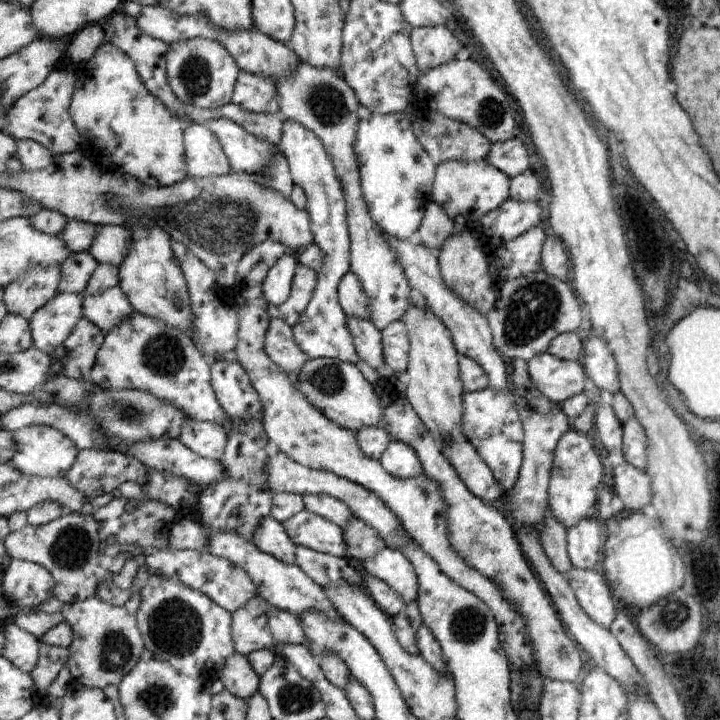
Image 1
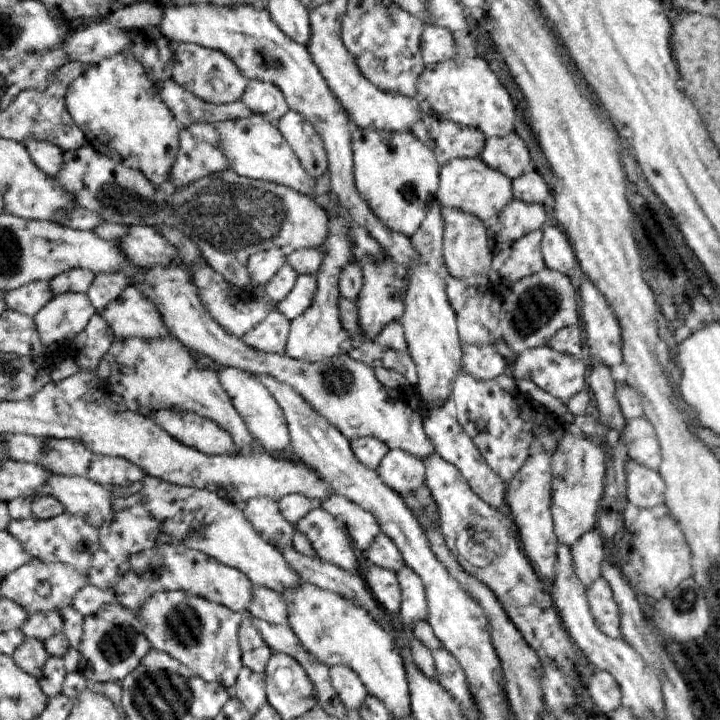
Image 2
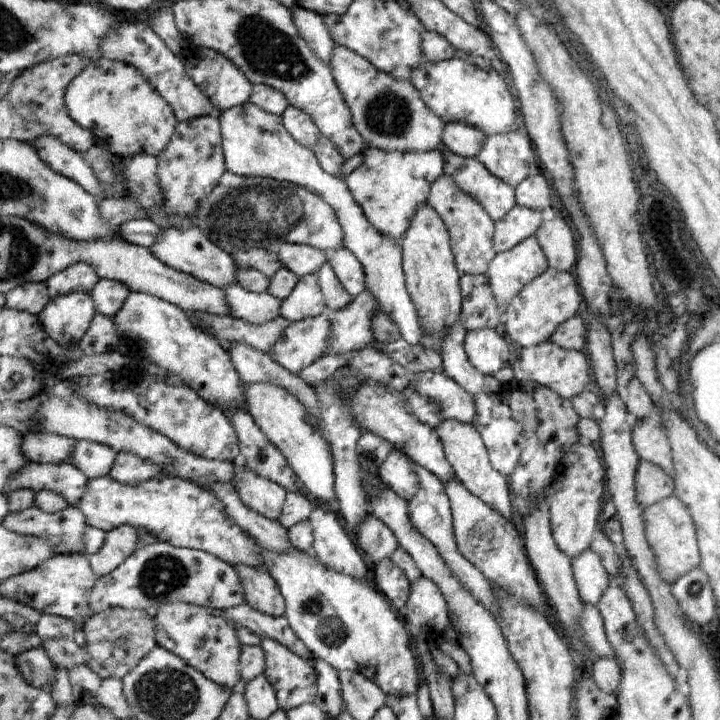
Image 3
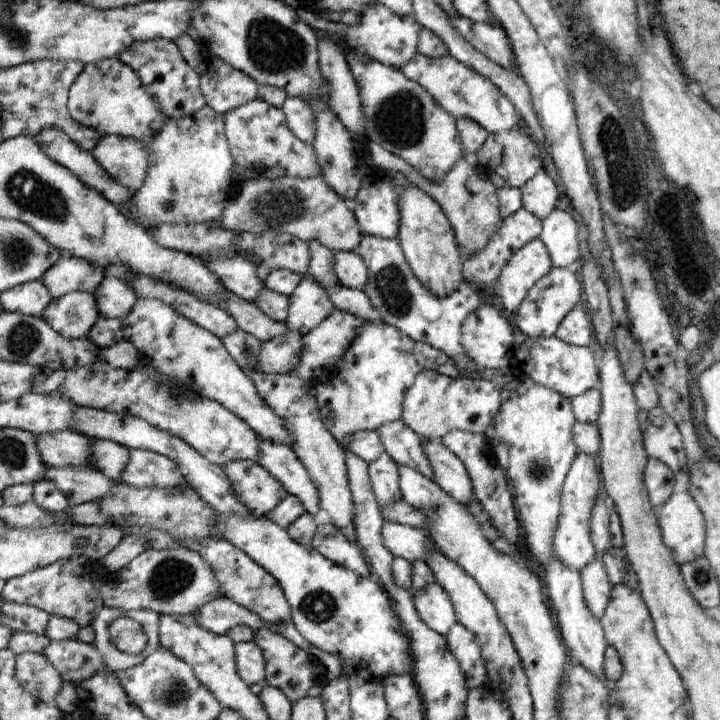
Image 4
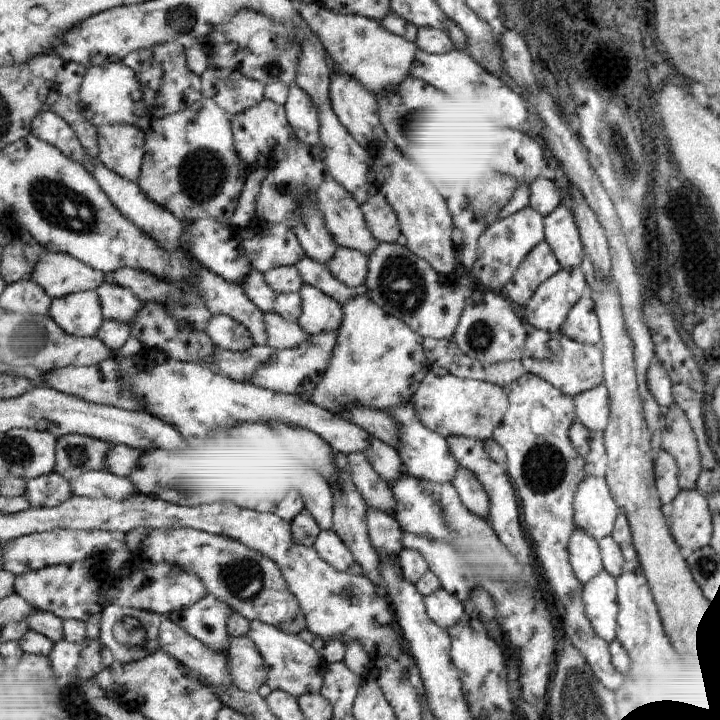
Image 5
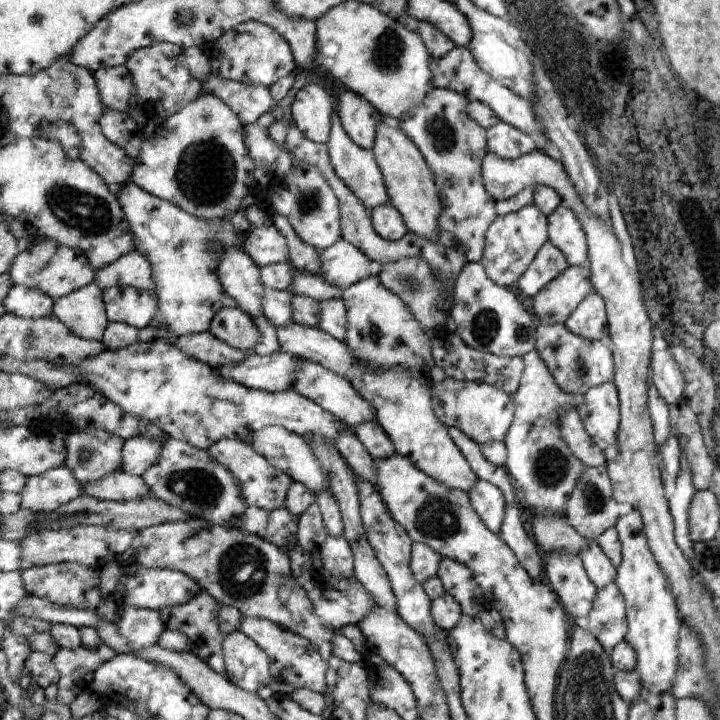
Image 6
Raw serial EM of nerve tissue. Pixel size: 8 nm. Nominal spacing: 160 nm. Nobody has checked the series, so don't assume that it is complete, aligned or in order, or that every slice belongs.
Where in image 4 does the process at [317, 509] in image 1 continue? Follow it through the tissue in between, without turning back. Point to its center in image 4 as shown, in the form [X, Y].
[408, 543]

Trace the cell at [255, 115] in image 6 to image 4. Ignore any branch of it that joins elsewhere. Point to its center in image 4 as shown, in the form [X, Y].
[225, 88]

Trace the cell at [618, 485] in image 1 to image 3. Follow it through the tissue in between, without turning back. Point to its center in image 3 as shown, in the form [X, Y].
[653, 483]

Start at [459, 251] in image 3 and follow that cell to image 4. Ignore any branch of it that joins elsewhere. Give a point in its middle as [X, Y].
[471, 200]

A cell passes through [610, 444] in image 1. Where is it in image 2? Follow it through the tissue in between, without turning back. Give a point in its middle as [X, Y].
[609, 410]

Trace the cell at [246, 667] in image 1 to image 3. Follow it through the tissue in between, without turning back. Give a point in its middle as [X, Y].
[260, 694]

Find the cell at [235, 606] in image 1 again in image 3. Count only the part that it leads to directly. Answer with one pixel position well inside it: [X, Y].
[158, 573]

